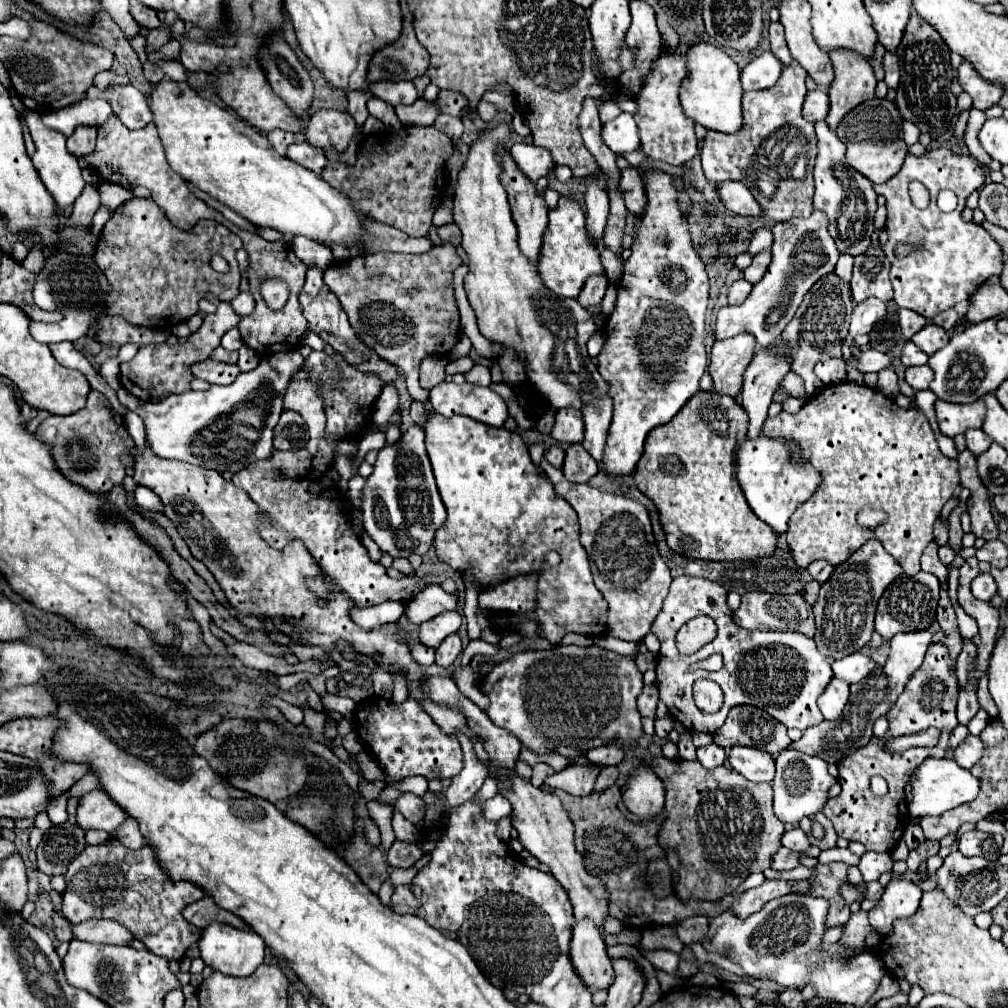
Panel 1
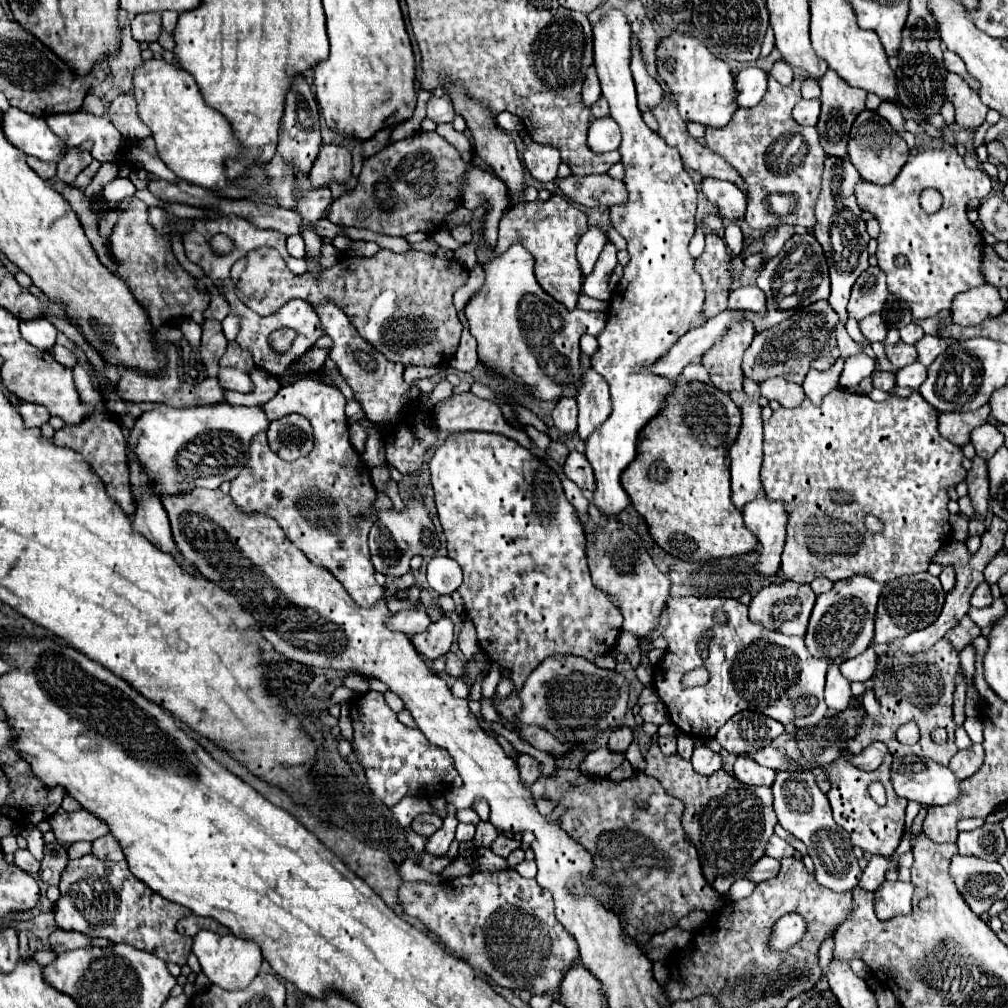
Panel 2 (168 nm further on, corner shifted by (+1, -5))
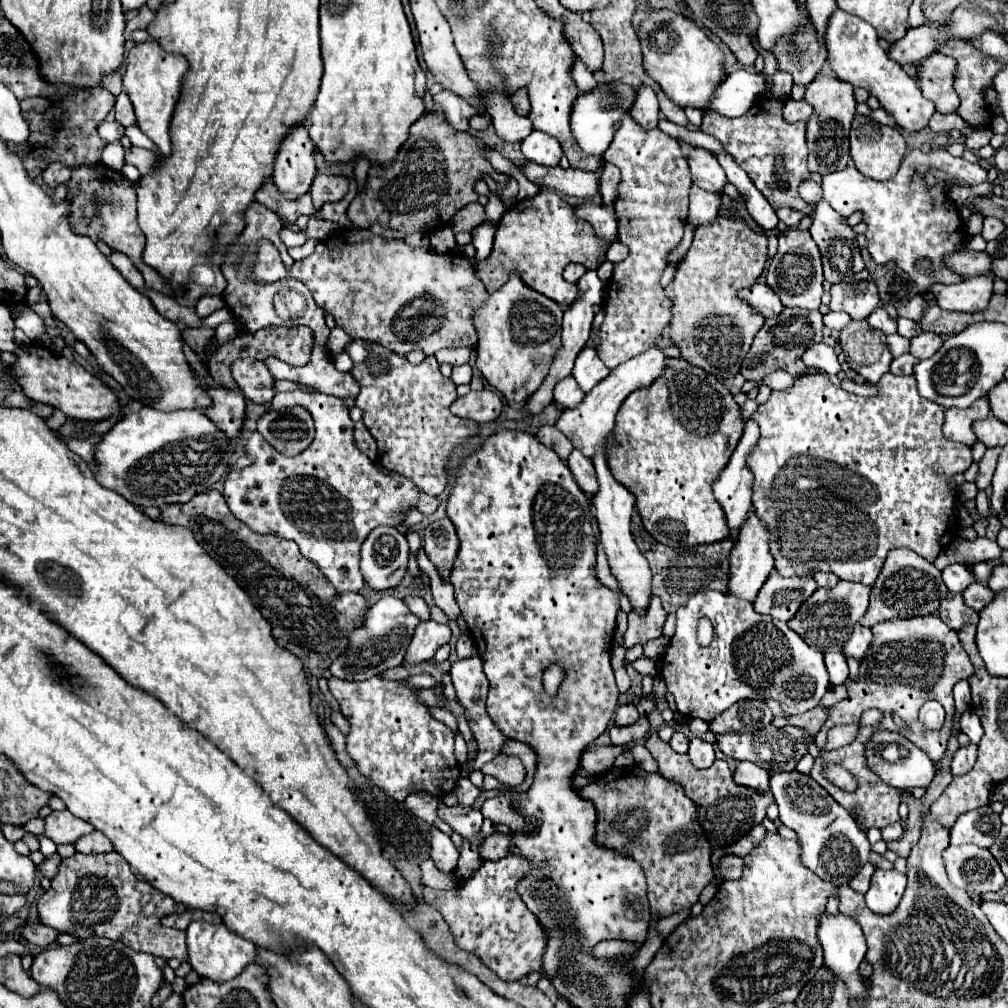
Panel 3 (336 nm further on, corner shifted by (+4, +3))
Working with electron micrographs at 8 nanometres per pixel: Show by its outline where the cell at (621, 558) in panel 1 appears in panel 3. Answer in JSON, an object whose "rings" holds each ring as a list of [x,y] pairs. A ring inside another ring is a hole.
{"rings":[[[652,597],[646,615],[638,615],[630,611],[628,629],[624,633],[624,649],[630,649],[636,643],[644,645],[646,641],[660,637],[664,629],[664,621],[666,621],[666,611],[662,609],[662,603],[658,597]]]}

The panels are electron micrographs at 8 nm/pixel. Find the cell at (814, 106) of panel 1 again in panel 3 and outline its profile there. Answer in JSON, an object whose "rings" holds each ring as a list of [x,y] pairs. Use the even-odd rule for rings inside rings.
{"rings":[[[788,99],[784,103],[784,109],[782,109],[782,117],[788,121],[788,123],[796,123],[796,121],[806,121],[812,113],[812,107],[806,103],[806,101],[794,101],[794,99]]]}

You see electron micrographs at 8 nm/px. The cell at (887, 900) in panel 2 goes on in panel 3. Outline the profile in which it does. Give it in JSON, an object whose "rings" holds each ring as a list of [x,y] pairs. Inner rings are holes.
{"rings":[[[876,869],[870,881],[870,889],[866,893],[866,905],[878,915],[892,913],[902,899],[904,887],[906,887],[904,873],[898,873],[894,869],[890,871]]]}

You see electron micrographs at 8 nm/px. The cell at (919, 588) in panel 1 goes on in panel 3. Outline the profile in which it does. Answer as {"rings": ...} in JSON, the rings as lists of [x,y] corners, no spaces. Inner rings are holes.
{"rings":[[[892,549],[890,555],[886,557],[886,563],[876,583],[872,585],[870,607],[862,617],[862,625],[874,627],[880,621],[888,621],[896,617],[908,619],[918,615],[938,615],[938,605],[946,595],[948,595],[948,589],[942,583],[940,571],[932,563],[918,557],[910,549]]]}

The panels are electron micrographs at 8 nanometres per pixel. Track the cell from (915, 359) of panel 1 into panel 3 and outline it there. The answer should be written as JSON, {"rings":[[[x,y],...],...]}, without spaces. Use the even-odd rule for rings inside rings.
{"rings":[[[898,333],[888,335],[886,345],[888,345],[888,349],[890,349],[890,353],[892,353],[894,357],[900,357],[900,355],[908,353],[908,349],[910,349],[910,341],[908,341],[908,339],[904,339],[904,337],[900,337]]]}

